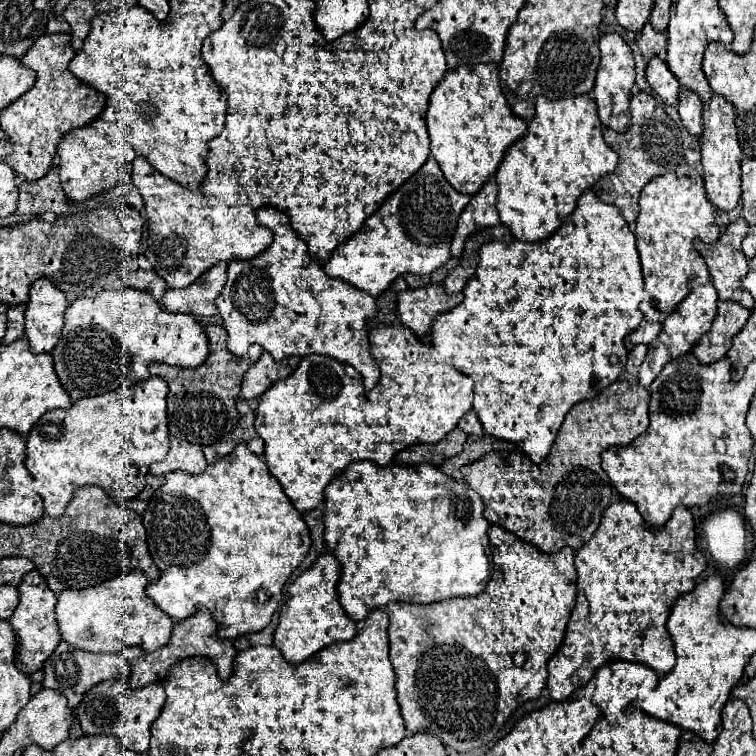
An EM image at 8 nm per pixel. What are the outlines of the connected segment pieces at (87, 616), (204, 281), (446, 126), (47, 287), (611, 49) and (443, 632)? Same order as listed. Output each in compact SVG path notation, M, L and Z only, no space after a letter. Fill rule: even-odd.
M135 569L89 589L61 591L55 613L63 641L93 653L117 653L133 645L149 651L165 647L173 633L173 621L147 597L145 587L147 575Z
M221 261L217 267L211 267L183 289L167 289L163 297L163 307L173 313L193 313L197 317L211 317L217 315L215 297L221 293L227 279L227 263Z
M494 63L449 69L429 97L427 127L431 153L445 173L445 179L459 193L467 195L473 195L483 187L497 171L507 147L527 131L527 123L507 105L499 83L499 65Z
M39 277L31 285L25 311L25 337L35 353L47 353L57 345L67 305L65 293L47 277Z
M603 33L599 39L599 49L601 49L601 61L597 67L597 79L595 79L595 87L593 87L593 99L599 109L599 119L609 129L625 131L631 121L629 95L631 95L631 87L635 83L633 53L631 53L629 45L623 41L623 37L617 33Z
M491 525L489 527L489 547L491 547L491 555L493 555L493 575L491 581L487 583L485 591L477 597L459 597L459 599L447 599L447 601L439 601L439 603L431 603L431 605L415 605L415 603L403 603L403 601L393 601L387 605L387 613L389 613L389 641L391 641L391 663L397 675L397 701L401 707L401 717L405 721L405 727L413 733L417 731L429 731L437 737L441 737L443 745L453 747L457 751L471 751L477 747L487 747L493 737L497 735L497 731L503 727L503 723L509 719L509 715L525 701L529 699L537 699L541 695L541 689L547 683L547 659L551 659L551 655L559 649L563 635L565 635L565 627L567 621L571 617L571 609L575 607L575 597L577 597L577 589L575 589L575 581L577 581L577 573L575 573L575 565L573 565L573 551L571 547L563 547L557 553L543 553L537 551L537 547L523 543L521 539L517 539L513 533L505 531L499 525ZM429 617L429 625L423 623L423 619ZM427 625L425 631L421 631L421 627ZM517 651L525 653L525 665L517 667L513 663L513 655Z

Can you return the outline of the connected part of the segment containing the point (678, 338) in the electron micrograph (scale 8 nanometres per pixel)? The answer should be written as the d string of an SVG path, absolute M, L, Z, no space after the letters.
M705 283L701 287L695 287L679 305L677 309L665 319L663 327L661 327L661 333L659 337L655 339L655 343L649 345L649 353L645 357L645 361L641 363L639 367L639 383L643 387L649 387L653 383L653 379L661 373L661 369L677 359L679 355L691 351L691 347L711 329L711 321L715 319L717 315L717 289L713 287L713 283Z

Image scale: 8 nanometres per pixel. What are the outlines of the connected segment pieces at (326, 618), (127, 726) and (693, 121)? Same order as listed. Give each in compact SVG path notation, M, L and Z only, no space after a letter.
M323 553L317 561L301 573L289 587L289 597L285 609L281 611L279 625L273 635L275 647L283 653L283 657L291 663L301 663L309 659L313 653L335 641L353 639L357 633L357 623L347 617L337 597L337 583L341 579L339 561L331 553Z
M103 681L83 695L81 703L75 709L75 715L85 735L113 735L119 739L121 747L145 753L149 749L149 727L159 717L163 705L165 689L161 683L151 683L147 687L141 687L141 691L133 691L119 681Z
M689 89L679 91L677 111L679 111L681 119L683 119L683 125L693 135L701 135L701 127L703 127L701 109L703 109L703 101L701 101L701 97L697 93L693 93Z

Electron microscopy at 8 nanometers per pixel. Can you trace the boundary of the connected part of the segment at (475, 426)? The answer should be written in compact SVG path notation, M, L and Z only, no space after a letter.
M471 409L465 417L461 417L459 419L459 423L457 423L457 427L461 429L461 431L465 431L465 433L469 433L469 435L483 435L483 425L481 425L481 421L477 419L477 415L475 415L475 411Z

